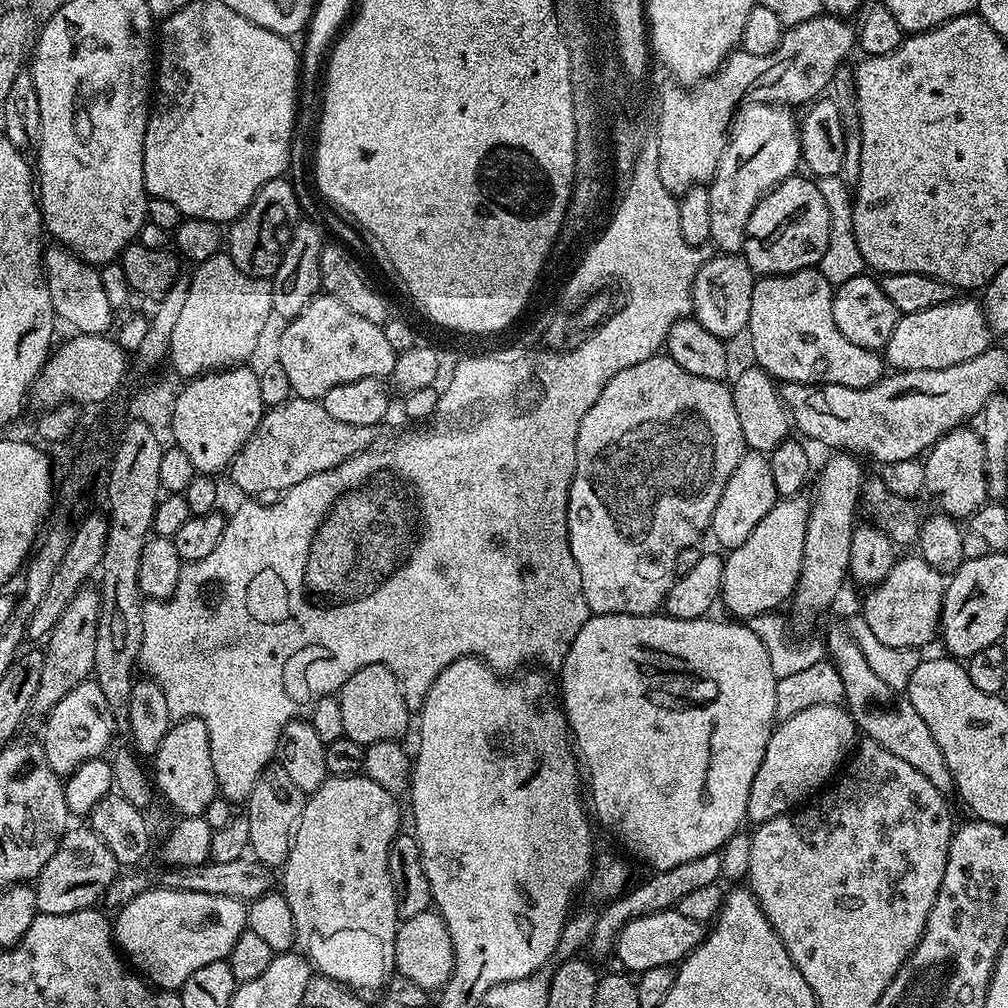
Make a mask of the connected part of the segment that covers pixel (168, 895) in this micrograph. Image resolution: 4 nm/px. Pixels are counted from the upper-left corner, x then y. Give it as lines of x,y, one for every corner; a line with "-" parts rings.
152,886
141,890
115,913
114,939
131,967
149,984
161,990
179,990
194,970
227,960
234,942
247,927
245,901
222,894
194,894

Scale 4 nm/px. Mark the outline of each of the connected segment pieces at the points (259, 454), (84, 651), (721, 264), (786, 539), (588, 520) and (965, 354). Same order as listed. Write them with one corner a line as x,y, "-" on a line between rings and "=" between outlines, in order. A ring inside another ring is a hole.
293,398
276,408
267,409
254,434
238,450
238,454
232,459
230,473
232,480
244,492
276,492
272,494
283,494
289,488
298,486
306,478
314,474
322,474
350,458
354,458
360,452
367,452
369,448
377,443
381,429
377,426
349,426
346,422
338,422
338,418
324,409
320,400
302,400
=
85,586
78,594
74,594
74,598
70,598
66,610
62,610
62,618
58,618
58,622
46,637
48,648
43,649
42,678
38,681
38,690
34,693
30,709
33,717
35,715
37,718
47,716
48,712
54,710
54,706
58,706
58,702
66,694
70,694
74,686
78,686
83,680
93,675
101,595
95,587
92,588
=
715,254
709,255
698,269
692,286
692,311
691,315
710,334
714,334
718,340
731,341
731,336
736,336
745,331
750,322
750,298
754,298
754,286
758,279
757,273
752,271
748,261
740,254
=
804,494
777,499
770,514
754,526
746,542
724,556
720,600
733,612
733,617
747,618
760,616
763,612
775,612
781,607
779,604
787,605
791,601
802,570
811,509
809,497
=
657,354
634,366
626,366
626,370
618,370
618,374
606,382
602,394
598,394
598,402
586,410
586,418
582,418
578,426
576,469
572,472
572,485
568,491
568,545
574,562
578,562
578,574
582,574
582,594
586,594
589,613
597,616
651,616
663,609
664,599
677,577
674,562
678,554
687,548
697,547
701,543
700,535
711,529
714,506
718,506
718,498
722,498
722,490
726,490
726,482
730,482
730,474
734,474
734,466
738,466
745,451
732,389
724,380
700,378
698,374
690,374
690,370
682,370
682,366
678,366
678,362
671,360
667,354
=
954,298
945,304
930,306
930,310
918,310
918,314
900,317
890,342
882,350
889,369
897,372
910,370
942,370
946,366
958,366
958,362
970,362
993,343
994,333
988,327
984,309
972,300

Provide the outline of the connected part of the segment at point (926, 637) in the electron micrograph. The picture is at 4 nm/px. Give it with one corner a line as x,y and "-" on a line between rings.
919,554
901,555
890,574
886,574
886,578
869,591
872,593
864,600
862,615
866,626
870,626
875,636
886,642
886,646
923,649
923,644
937,639
945,587
942,573
928,565

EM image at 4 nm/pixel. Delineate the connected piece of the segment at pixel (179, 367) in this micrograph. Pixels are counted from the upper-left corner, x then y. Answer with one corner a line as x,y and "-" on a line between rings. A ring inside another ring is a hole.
226,252
193,269
189,295
170,336
167,359
184,380
207,371
245,363
258,348
260,334
273,315
273,284
269,277
242,273

